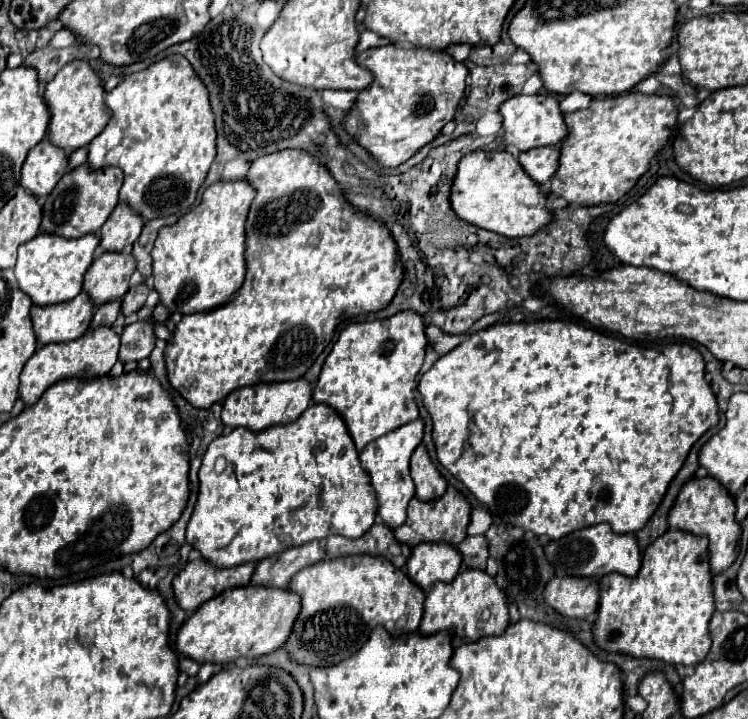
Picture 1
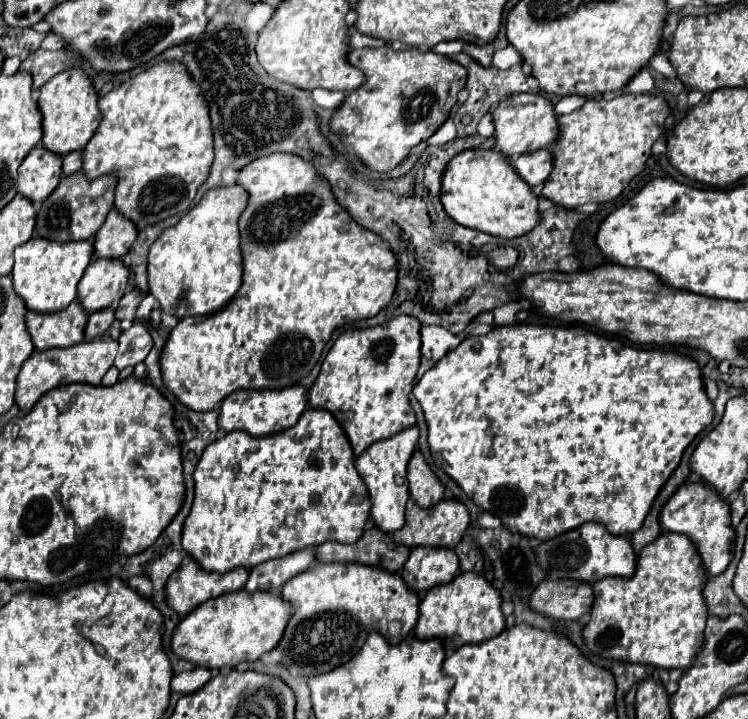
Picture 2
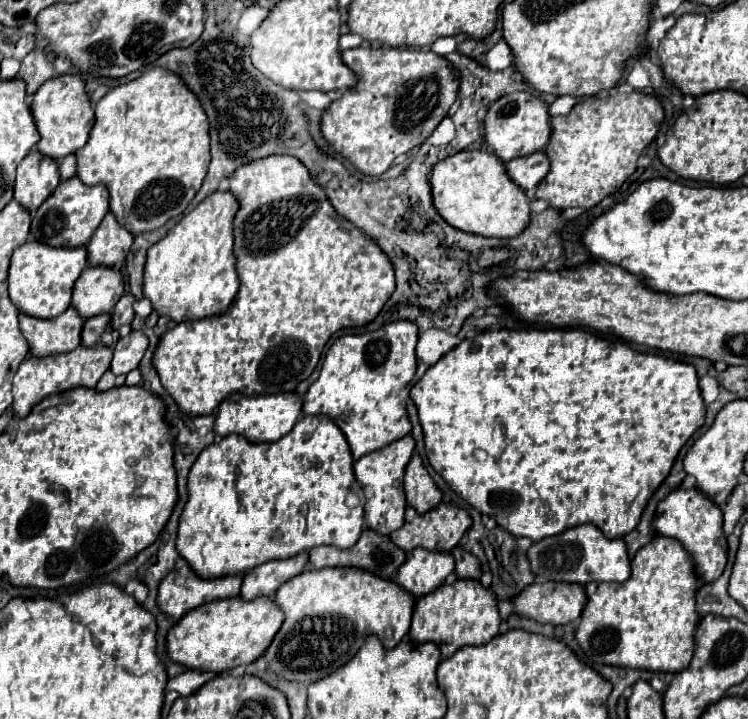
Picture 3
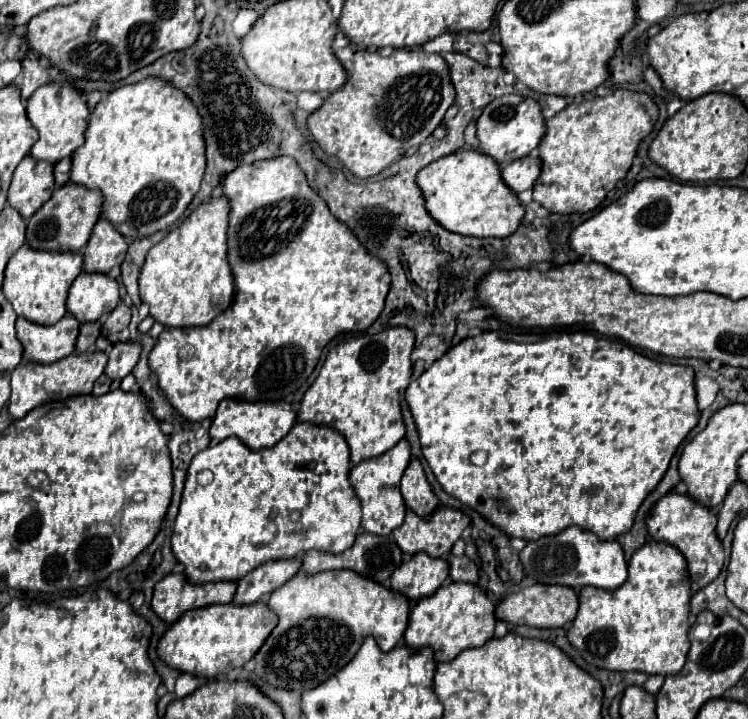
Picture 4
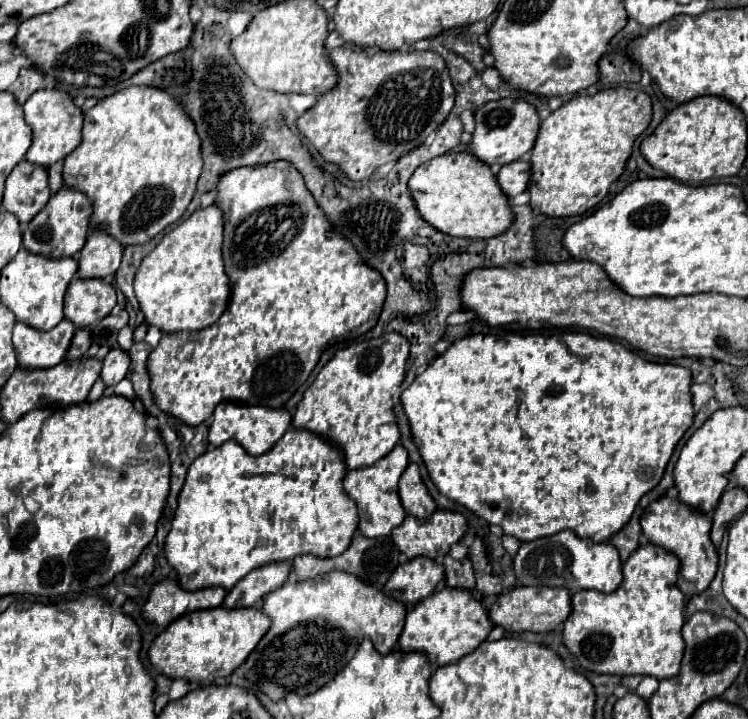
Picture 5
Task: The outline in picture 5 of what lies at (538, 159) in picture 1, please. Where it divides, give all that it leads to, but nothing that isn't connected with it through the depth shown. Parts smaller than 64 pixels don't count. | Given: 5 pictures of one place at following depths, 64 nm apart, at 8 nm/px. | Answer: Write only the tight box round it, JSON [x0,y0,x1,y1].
[496,160,530,198]

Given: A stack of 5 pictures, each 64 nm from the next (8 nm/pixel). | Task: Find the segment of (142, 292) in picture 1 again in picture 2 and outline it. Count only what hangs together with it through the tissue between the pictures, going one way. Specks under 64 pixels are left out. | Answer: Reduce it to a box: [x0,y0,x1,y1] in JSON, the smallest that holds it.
[116,290,144,322]

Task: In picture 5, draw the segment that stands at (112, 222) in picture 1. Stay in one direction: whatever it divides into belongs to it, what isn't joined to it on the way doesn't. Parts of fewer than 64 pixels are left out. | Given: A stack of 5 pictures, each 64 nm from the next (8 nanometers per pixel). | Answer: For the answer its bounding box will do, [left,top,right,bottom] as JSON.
[78,230,122,278]

